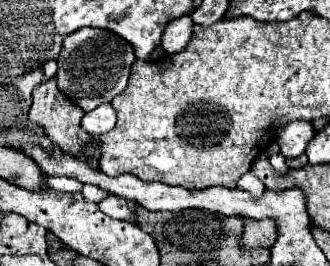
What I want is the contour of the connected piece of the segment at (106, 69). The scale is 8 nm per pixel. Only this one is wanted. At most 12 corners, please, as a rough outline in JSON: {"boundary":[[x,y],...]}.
{"boundary":[[79,28],[57,58],[59,90],[85,112],[125,90],[133,48]]}

